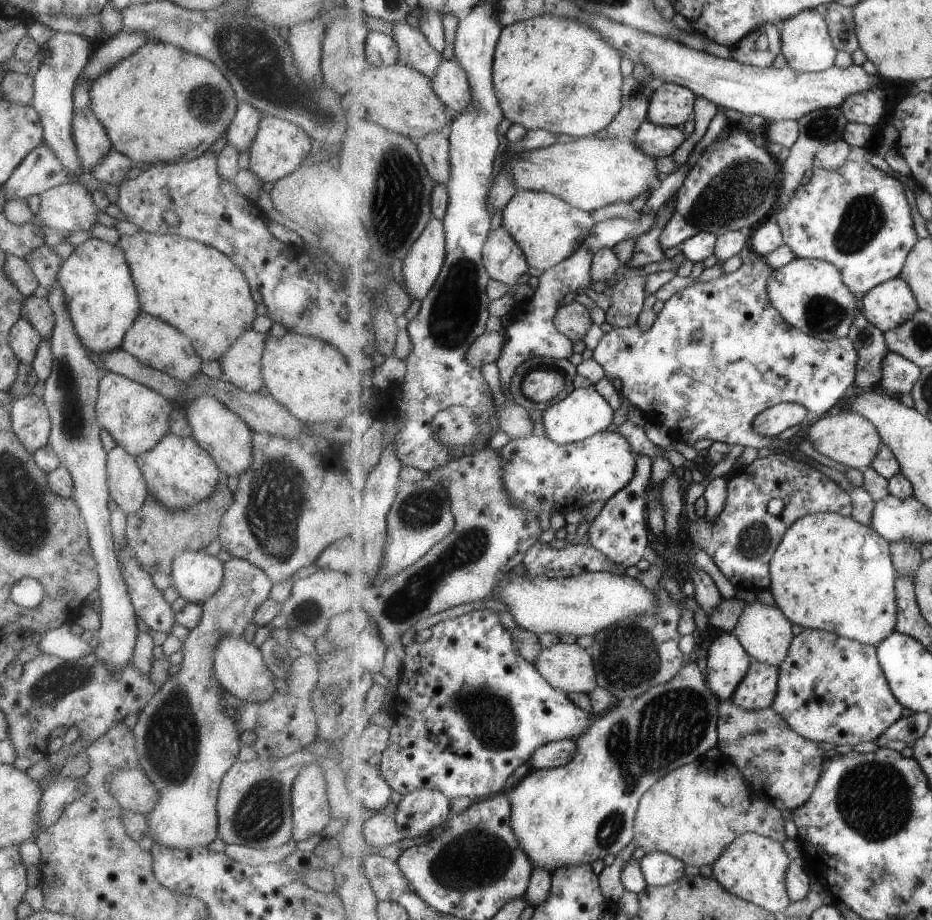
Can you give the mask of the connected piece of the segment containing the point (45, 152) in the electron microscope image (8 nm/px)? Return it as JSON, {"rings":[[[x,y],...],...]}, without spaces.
{"rings":[[[42,143],[19,162],[1,188],[5,194],[5,201],[11,198],[26,200],[28,196],[40,196],[49,188],[76,180],[77,176],[69,174],[53,152]]]}

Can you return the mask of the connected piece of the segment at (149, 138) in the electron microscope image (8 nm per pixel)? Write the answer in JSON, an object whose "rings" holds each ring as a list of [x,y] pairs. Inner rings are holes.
{"rings":[[[160,41],[145,42],[91,80],[88,98],[88,108],[103,126],[112,148],[142,167],[155,162],[183,163],[203,154],[226,132],[238,102],[229,82],[209,60]]]}

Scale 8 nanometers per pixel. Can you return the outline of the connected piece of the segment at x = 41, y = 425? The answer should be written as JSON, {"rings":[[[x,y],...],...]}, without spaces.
{"rings":[[[28,395],[13,399],[9,416],[15,437],[29,453],[48,444],[50,419],[41,398]]]}

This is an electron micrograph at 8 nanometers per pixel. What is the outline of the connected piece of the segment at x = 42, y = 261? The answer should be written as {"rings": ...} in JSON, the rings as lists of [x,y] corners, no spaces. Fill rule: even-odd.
{"rings":[[[45,244],[33,248],[23,259],[37,280],[38,293],[46,297],[47,288],[51,288],[57,280],[57,274],[63,260],[57,254],[53,254],[51,248]]]}

